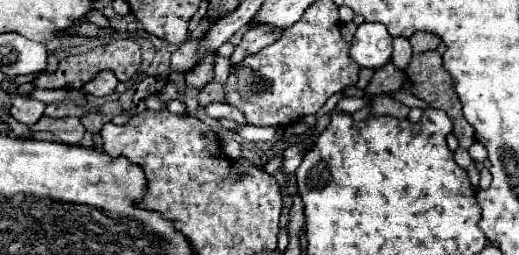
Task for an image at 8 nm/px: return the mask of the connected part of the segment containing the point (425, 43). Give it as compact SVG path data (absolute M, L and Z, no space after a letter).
M418 32L418 34L412 34L410 42L414 52L424 52L424 50L436 50L440 44L440 38L430 32Z

